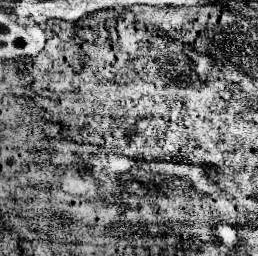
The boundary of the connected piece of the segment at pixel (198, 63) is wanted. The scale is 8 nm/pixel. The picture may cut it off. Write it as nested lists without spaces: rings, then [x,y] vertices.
[[[186,45],[184,47],[184,55],[190,59],[190,61],[194,61],[194,71],[198,73],[198,79],[204,83],[204,81],[208,81],[208,77],[212,75],[212,71],[214,71],[214,59],[210,57],[210,55],[200,55],[200,53],[196,53],[196,51],[190,51],[190,47]]]

